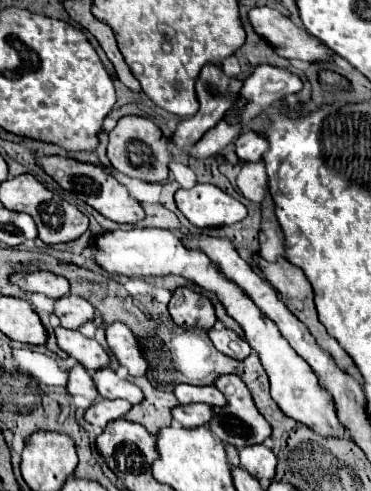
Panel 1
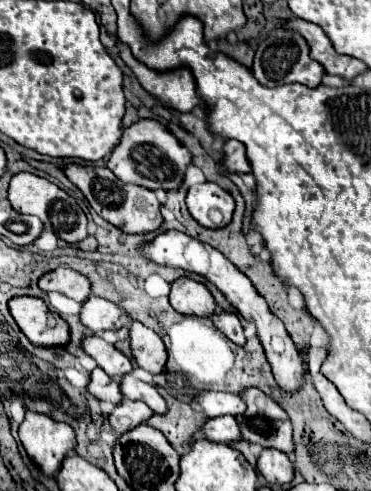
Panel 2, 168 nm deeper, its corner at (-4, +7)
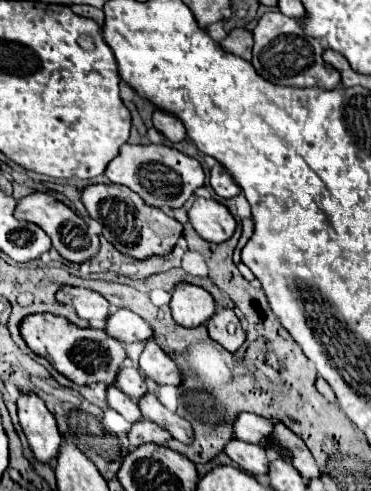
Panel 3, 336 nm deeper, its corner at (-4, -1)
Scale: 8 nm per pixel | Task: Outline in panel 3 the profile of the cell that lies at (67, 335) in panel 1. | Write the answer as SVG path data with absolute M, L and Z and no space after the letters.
M122 366L118 370L118 376L116 376L116 382L114 386L118 390L122 390L126 396L130 396L132 400L136 400L138 396L146 394L146 382L144 378L140 376L140 372L136 368L128 368L128 366Z

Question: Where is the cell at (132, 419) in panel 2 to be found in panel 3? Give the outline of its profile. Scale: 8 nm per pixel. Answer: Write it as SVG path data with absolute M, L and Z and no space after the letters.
M138 420L138 424L132 424L130 432L128 432L128 442L132 446L138 446L138 444L144 444L144 442L154 442L154 444L160 444L160 446L166 446L166 440L170 438L170 434L160 428L158 424L150 422L150 420Z

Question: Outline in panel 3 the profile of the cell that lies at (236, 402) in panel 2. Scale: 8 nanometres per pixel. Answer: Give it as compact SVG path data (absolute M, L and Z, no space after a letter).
M242 412L234 418L232 432L238 440L260 444L266 436L268 436L268 440L272 440L272 422L262 418L262 416Z

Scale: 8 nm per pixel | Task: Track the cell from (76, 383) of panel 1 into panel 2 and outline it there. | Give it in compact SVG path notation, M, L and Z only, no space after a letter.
M96 368L96 370L92 372L92 380L90 380L88 390L90 390L98 400L112 402L112 404L120 404L120 402L122 402L120 384L118 384L114 378L110 378L102 368Z

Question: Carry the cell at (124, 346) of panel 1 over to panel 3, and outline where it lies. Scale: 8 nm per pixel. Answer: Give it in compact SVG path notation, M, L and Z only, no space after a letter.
M152 340L146 342L146 348L142 350L140 354L140 368L142 372L158 382L158 384L172 384L172 386L178 386L180 382L180 372L176 368L176 364L172 362L172 358L158 346L154 344Z

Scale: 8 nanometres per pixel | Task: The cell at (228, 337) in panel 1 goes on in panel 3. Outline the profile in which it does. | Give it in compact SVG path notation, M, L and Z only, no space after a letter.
M218 310L206 322L206 326L208 326L210 338L216 340L218 344L222 344L230 352L236 352L246 340L246 334L244 334L234 310Z

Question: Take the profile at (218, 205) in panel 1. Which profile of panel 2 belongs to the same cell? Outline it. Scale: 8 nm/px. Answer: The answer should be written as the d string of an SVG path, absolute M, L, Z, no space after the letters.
M204 182L190 186L186 204L192 218L204 228L212 228L212 230L224 228L232 220L234 198L218 184Z

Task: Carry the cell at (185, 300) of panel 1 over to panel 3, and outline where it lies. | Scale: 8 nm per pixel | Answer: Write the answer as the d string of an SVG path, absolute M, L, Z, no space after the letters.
M180 282L176 284L170 300L172 318L180 326L200 326L210 320L210 316L216 312L214 298L200 286Z

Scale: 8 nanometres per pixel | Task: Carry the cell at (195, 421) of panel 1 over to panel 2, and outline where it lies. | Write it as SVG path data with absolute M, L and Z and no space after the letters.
M232 416L210 418L210 420L204 424L202 432L206 434L208 440L218 442L218 444L232 444L232 442L242 440L240 426L238 426L238 422L236 422Z

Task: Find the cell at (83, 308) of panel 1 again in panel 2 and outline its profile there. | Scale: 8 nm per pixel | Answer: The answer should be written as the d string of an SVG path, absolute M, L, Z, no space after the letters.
M92 294L90 300L86 300L86 304L82 306L80 320L92 332L102 332L102 330L120 330L124 326L122 316L128 316L128 312L122 306Z

